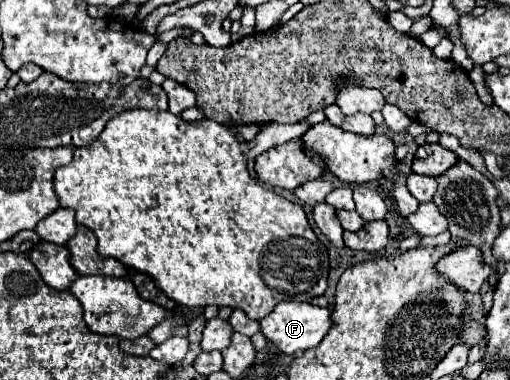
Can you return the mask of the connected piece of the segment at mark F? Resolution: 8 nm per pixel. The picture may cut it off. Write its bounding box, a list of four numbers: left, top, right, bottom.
[260,301,332,355]

